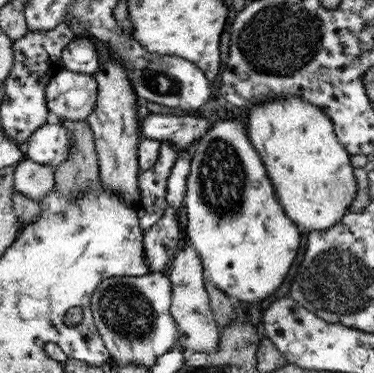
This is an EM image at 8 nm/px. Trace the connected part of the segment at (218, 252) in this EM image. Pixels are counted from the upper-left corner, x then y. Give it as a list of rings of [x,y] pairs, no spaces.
[[[242,119],[220,123],[212,121],[212,127],[206,131],[206,135],[194,145],[184,198],[184,242],[198,253],[205,277],[216,288],[227,293],[234,301],[239,299],[242,302],[260,303],[272,297],[284,283],[286,273],[298,255],[302,237],[300,228],[286,215],[274,193],[275,188],[262,165],[262,158],[252,147],[246,130],[246,123],[242,123]]]

